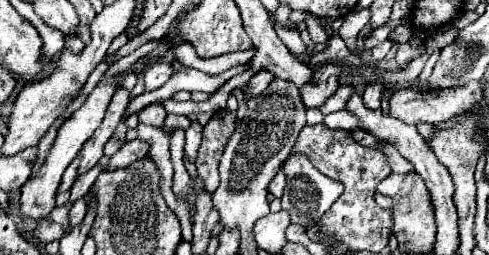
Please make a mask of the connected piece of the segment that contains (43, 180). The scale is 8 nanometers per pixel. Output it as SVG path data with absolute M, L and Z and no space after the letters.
M112 76L112 78L102 78L96 88L88 94L86 102L60 126L58 130L58 136L52 144L52 150L48 152L46 160L42 162L40 170L36 172L36 176L32 176L24 186L22 186L22 196L20 196L20 216L22 218L30 218L30 220L40 220L44 216L48 216L54 206L56 206L56 192L58 192L58 186L62 182L62 174L64 170L70 166L70 162L76 158L76 154L80 152L82 144L94 134L94 130L100 126L102 118L104 118L104 112L110 104L110 98L114 96L114 90L122 88L122 80L120 76Z

